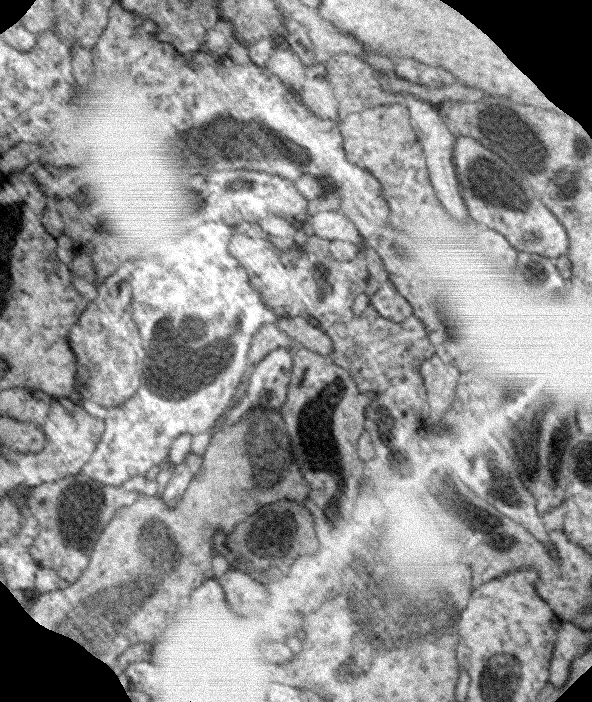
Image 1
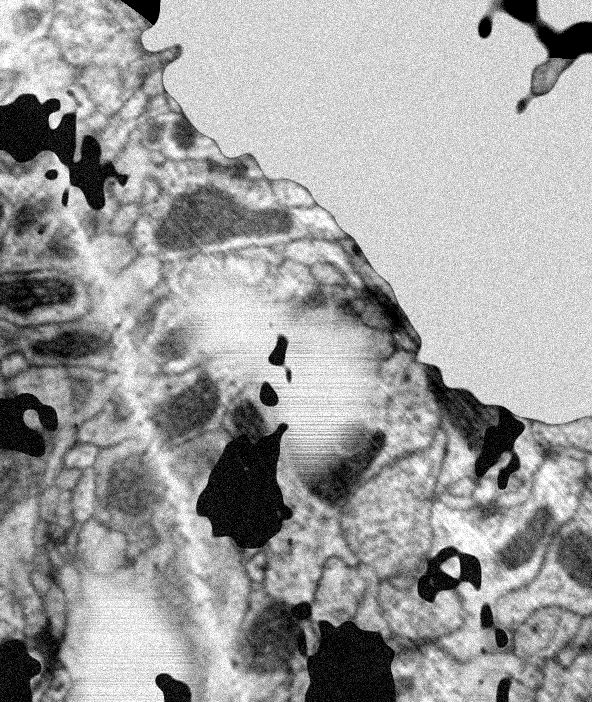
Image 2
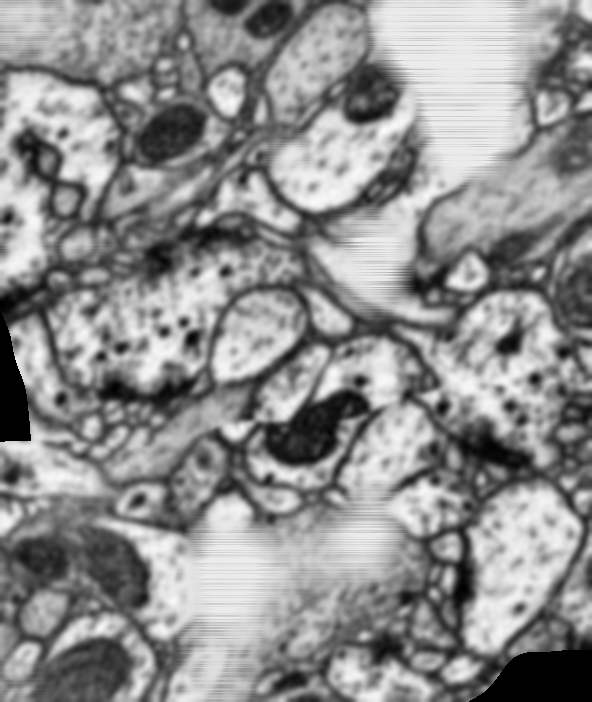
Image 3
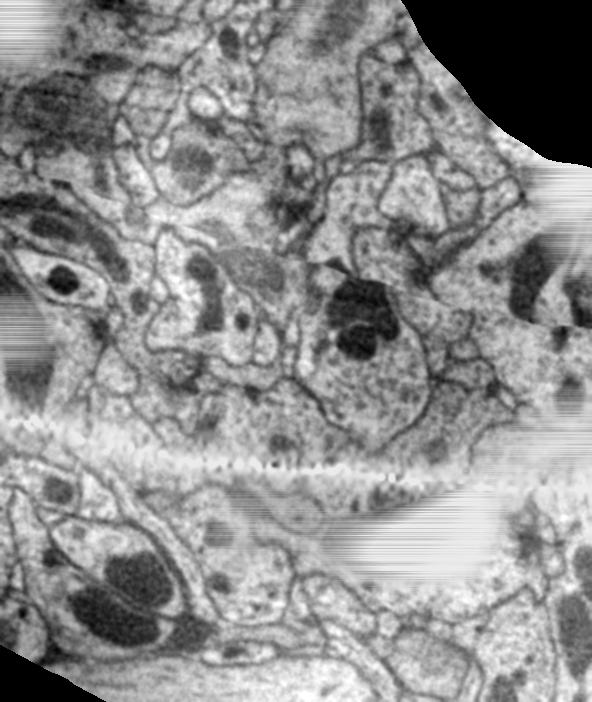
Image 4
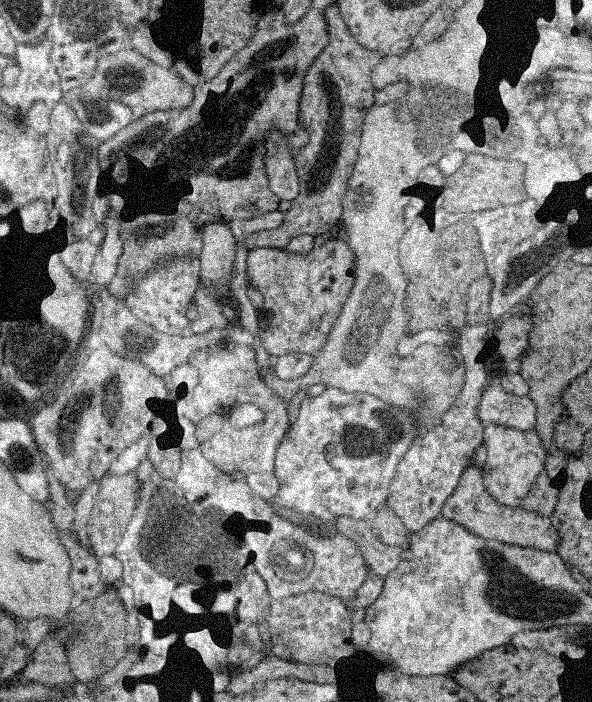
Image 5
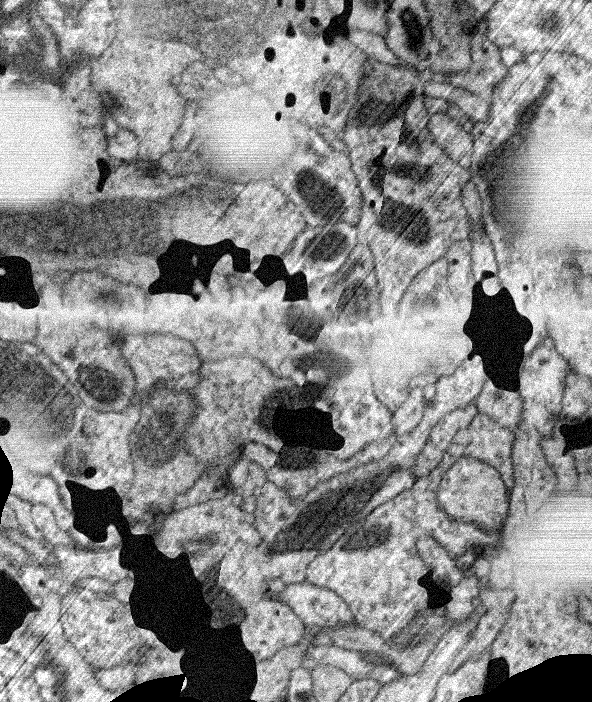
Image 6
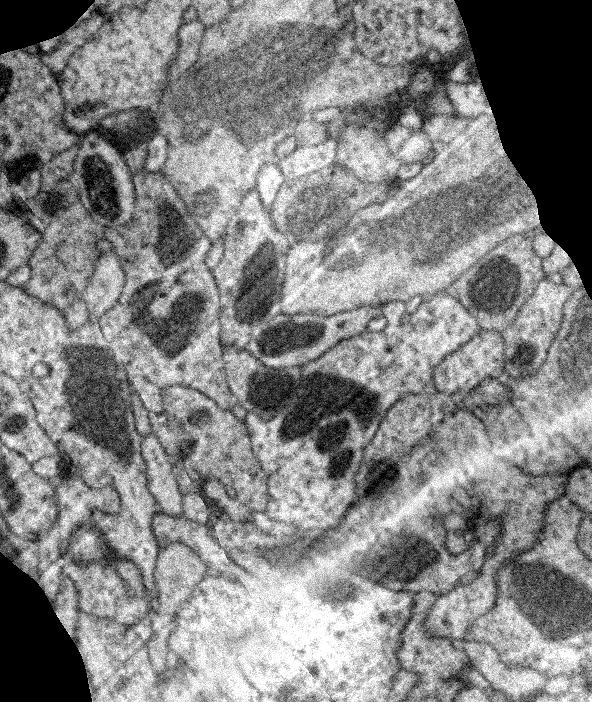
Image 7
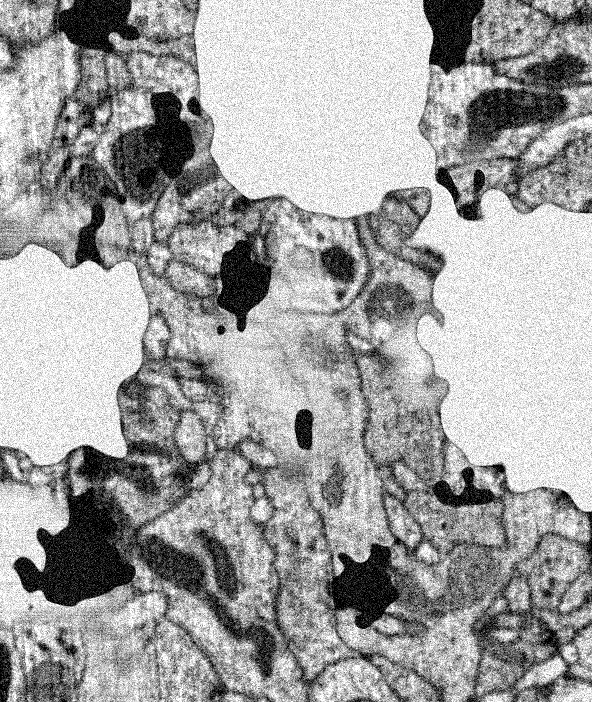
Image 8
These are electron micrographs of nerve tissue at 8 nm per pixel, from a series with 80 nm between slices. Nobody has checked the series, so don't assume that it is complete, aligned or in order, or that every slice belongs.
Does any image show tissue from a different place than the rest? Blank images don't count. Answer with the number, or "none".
3

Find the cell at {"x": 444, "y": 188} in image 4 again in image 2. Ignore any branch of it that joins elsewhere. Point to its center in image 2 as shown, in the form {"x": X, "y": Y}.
{"x": 429, "y": 610}

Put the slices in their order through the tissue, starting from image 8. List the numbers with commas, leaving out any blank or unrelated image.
8, 5, 4, 1, 2, 7, 6

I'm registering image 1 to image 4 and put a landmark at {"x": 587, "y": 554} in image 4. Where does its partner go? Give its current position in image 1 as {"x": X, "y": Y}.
{"x": 46, "y": 69}

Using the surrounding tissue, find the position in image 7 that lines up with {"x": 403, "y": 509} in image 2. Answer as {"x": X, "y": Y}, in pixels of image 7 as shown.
{"x": 425, "y": 463}

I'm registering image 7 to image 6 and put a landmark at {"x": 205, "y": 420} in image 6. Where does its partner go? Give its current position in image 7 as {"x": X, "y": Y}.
{"x": 443, "y": 439}

